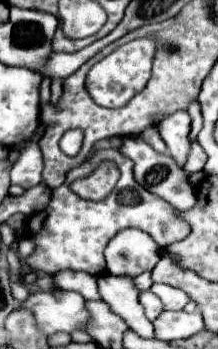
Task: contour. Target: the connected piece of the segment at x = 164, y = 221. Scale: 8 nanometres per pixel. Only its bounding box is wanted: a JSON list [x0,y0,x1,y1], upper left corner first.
[24,148,190,276]

